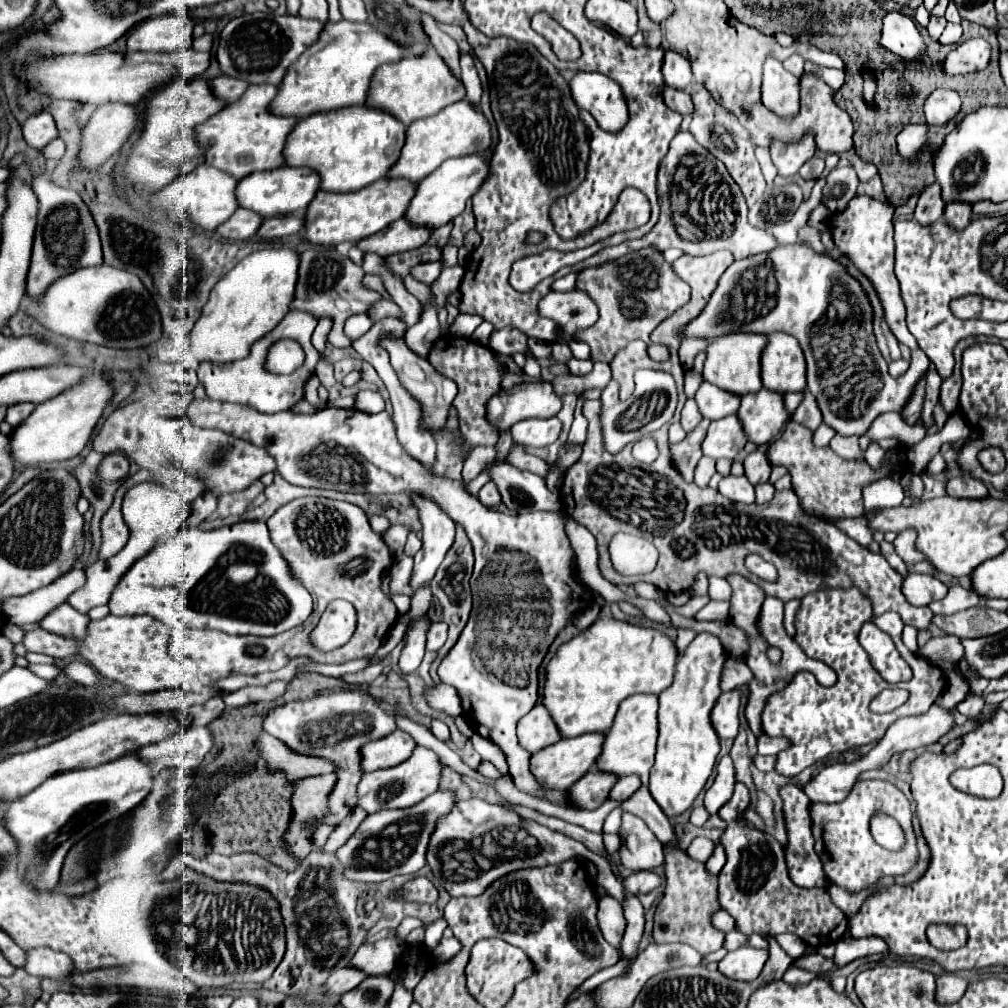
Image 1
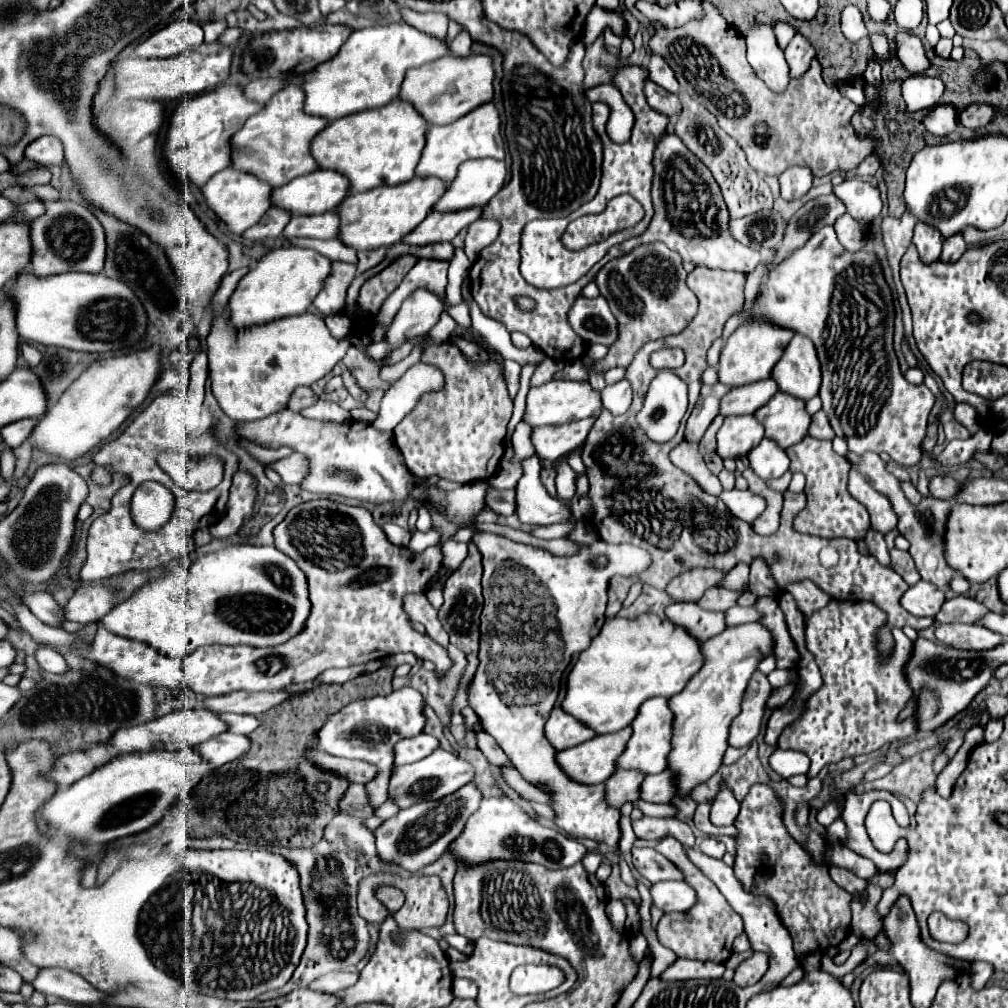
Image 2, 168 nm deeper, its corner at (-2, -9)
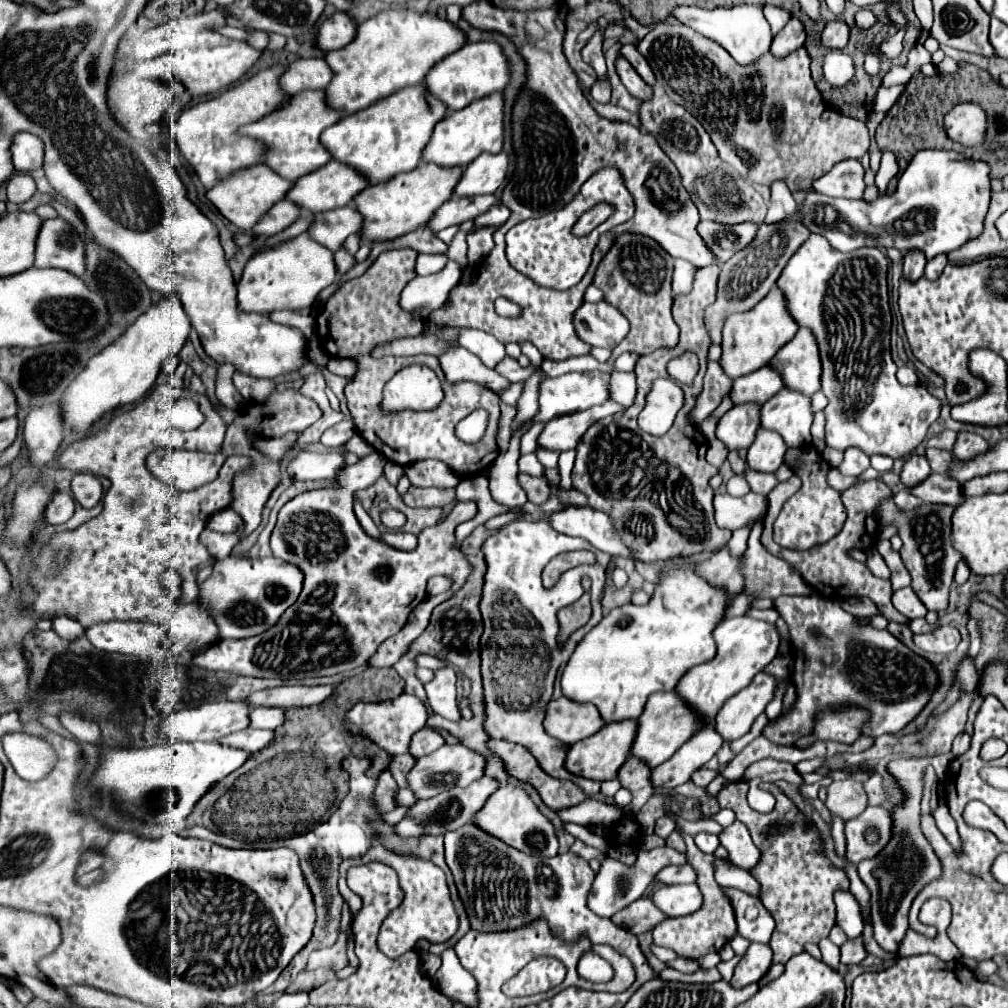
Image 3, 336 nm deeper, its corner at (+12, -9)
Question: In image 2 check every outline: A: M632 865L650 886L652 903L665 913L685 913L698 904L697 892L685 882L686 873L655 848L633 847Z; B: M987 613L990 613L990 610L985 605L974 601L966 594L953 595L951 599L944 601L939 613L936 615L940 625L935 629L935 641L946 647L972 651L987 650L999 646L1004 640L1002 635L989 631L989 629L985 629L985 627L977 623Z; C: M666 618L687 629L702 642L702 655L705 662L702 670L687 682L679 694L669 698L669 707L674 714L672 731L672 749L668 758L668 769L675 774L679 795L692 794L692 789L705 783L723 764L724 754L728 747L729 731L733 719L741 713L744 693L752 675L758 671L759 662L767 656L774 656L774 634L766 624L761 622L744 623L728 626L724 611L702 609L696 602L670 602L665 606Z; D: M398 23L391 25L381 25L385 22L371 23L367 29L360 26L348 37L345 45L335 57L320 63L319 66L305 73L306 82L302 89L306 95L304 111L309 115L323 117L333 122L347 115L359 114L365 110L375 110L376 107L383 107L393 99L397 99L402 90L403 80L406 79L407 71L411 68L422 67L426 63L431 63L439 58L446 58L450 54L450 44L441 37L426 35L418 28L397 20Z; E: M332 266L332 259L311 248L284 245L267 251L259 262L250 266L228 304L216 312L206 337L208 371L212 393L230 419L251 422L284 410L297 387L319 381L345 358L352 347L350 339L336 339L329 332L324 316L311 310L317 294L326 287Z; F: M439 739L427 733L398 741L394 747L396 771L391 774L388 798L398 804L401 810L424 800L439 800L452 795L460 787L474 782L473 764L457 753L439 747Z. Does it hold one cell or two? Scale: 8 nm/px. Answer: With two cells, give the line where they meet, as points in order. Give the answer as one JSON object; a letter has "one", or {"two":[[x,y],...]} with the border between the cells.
{"A":{"two":[[684,881],[667,879],[658,880],[651,884]]},"B":{"two":[[976,623],[951,622],[940,624]]},"C":{"two":[[728,626],[715,634],[702,642]]},"D":"one","E":{"two":[[228,304],[231,311],[231,323],[235,327],[269,322],[284,316],[311,310]]},"F":{"two":[[439,748],[436,748],[419,760],[396,766]]}}

